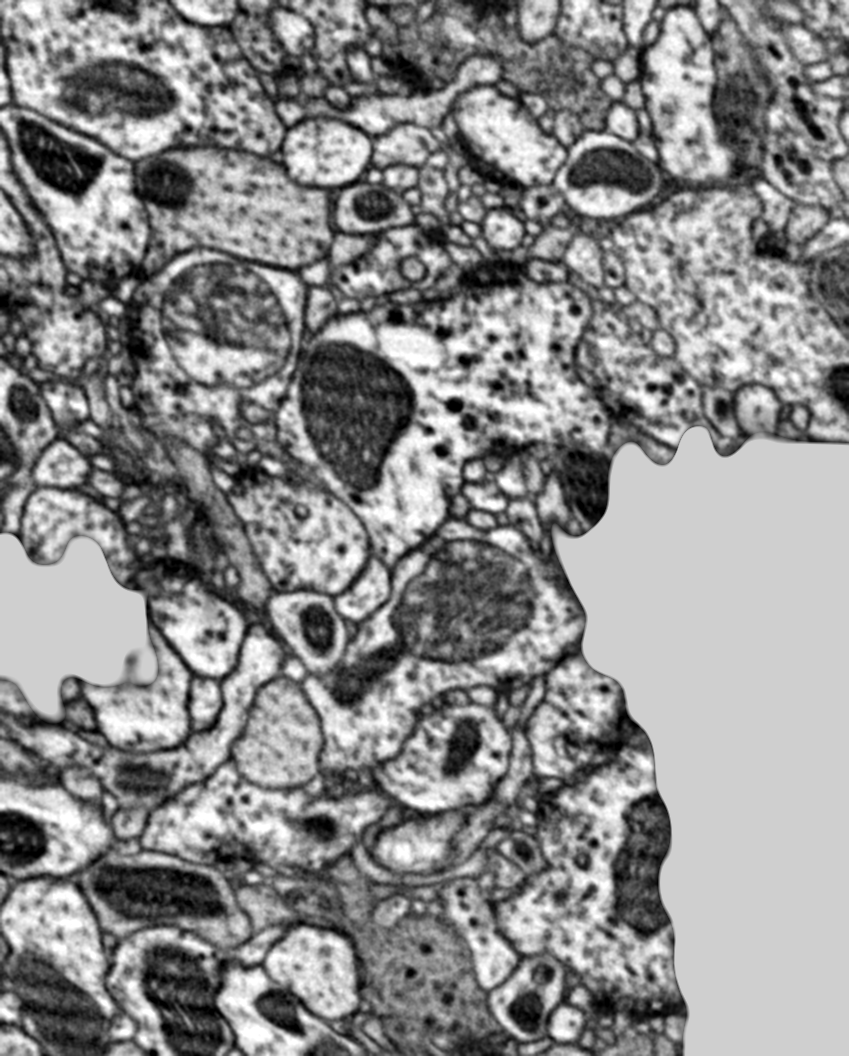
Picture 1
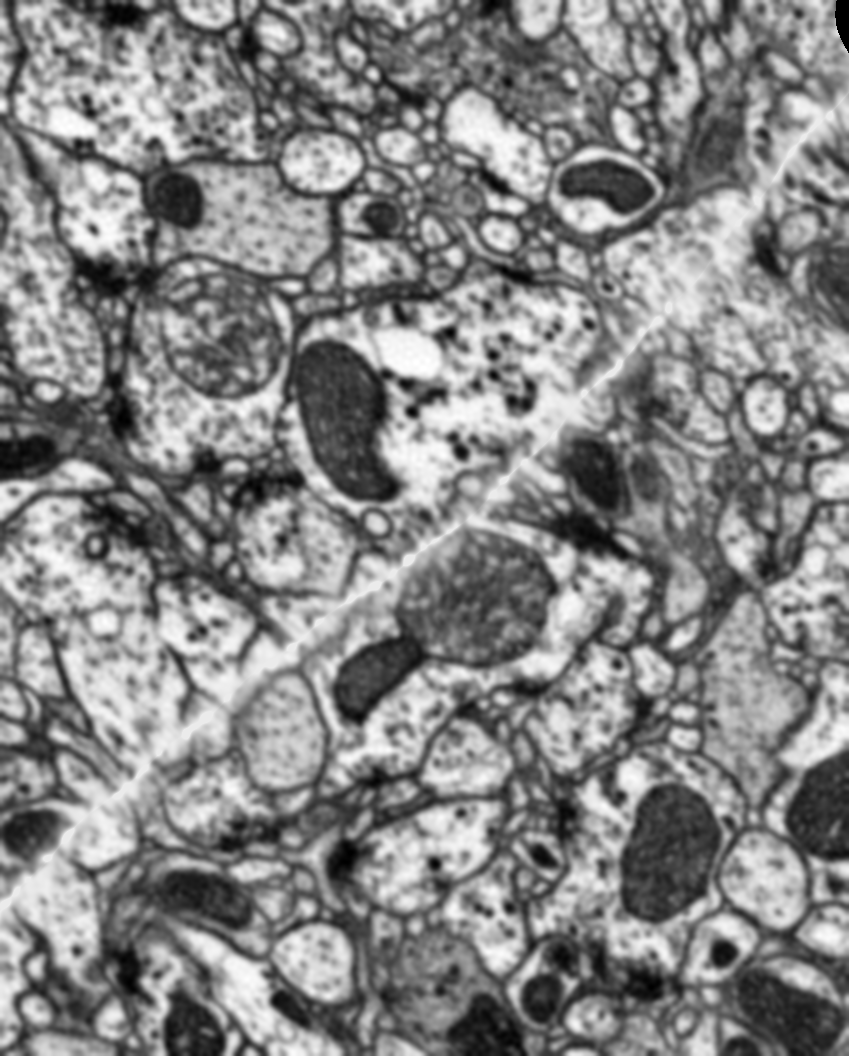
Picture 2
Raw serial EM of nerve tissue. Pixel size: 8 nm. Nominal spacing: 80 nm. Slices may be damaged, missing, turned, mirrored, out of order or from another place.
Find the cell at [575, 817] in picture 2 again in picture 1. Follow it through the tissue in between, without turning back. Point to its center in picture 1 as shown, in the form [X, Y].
[630, 852]

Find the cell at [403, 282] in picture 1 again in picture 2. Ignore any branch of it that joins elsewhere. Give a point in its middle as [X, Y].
[369, 264]

